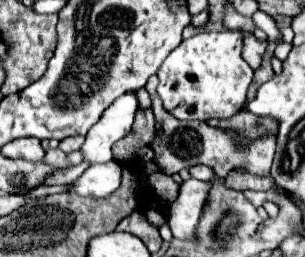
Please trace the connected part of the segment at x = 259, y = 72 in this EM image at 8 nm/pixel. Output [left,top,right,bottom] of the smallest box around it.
[243,40,277,108]

